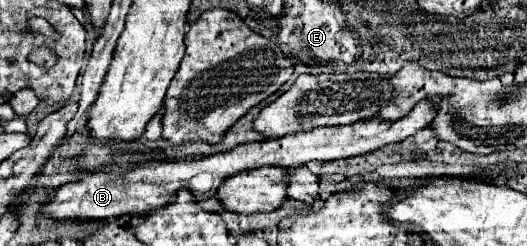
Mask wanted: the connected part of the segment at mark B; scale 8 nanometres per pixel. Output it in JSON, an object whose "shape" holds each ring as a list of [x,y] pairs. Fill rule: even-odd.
{"shape":[[[423,100],[419,102],[407,116],[389,122],[381,120],[379,116],[359,120],[355,124],[347,126],[335,126],[335,128],[315,128],[311,132],[301,132],[295,136],[281,136],[273,140],[261,140],[261,142],[249,142],[243,146],[237,146],[229,152],[219,152],[213,156],[205,156],[201,160],[185,160],[185,162],[163,162],[163,164],[143,164],[125,174],[125,178],[113,178],[107,172],[89,172],[85,178],[77,182],[63,184],[55,188],[49,194],[49,200],[41,204],[41,214],[51,216],[55,220],[61,218],[117,218],[125,214],[147,214],[149,210],[161,208],[169,204],[175,198],[175,192],[179,188],[187,188],[193,192],[195,200],[211,198],[215,196],[219,184],[223,178],[229,178],[237,172],[261,168],[261,166],[301,166],[311,160],[329,162],[339,158],[351,158],[359,154],[367,154],[373,150],[379,150],[381,146],[389,142],[401,142],[407,136],[415,134],[421,128],[427,128],[429,122],[435,116],[435,100]]]}

